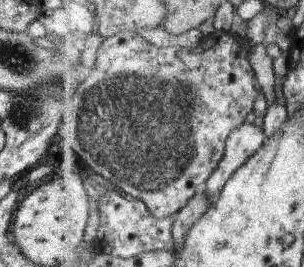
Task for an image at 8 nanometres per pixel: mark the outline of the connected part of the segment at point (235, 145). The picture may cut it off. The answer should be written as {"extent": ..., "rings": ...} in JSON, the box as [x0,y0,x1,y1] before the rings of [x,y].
{"extent":[204,122,266,202],"rings":[[[245,122],[231,133],[221,163],[204,186],[210,202],[223,191],[234,173],[262,148],[266,138],[264,127],[257,127],[253,123]]]}

